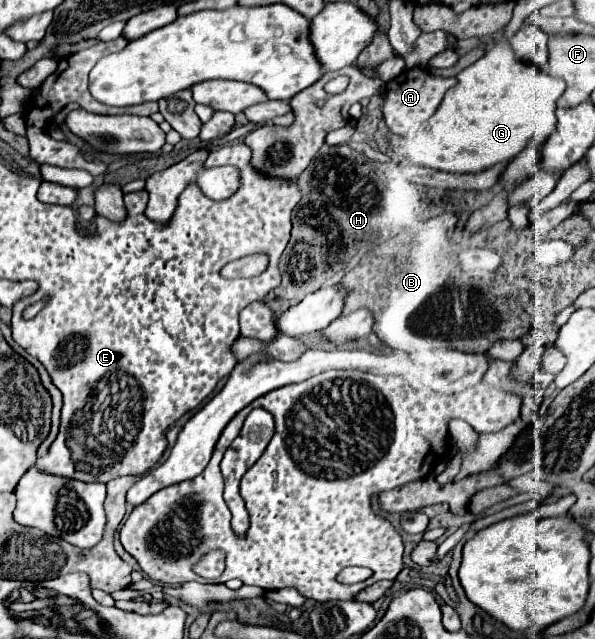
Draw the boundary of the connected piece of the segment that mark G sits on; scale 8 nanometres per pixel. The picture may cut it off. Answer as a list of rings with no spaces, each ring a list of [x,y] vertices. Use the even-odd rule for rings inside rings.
[[[513,18],[511,24],[507,24],[507,28],[505,28],[503,40],[499,40],[491,50],[487,50],[483,58],[479,58],[477,62],[473,62],[471,66],[467,66],[465,70],[461,70],[457,74],[457,84],[447,90],[437,112],[427,122],[429,130],[421,134],[419,144],[415,144],[415,148],[413,148],[413,144],[409,146],[409,142],[403,142],[401,154],[411,164],[419,164],[419,166],[435,168],[435,170],[445,170],[445,172],[455,172],[455,174],[481,172],[481,170],[487,170],[503,160],[513,160],[527,146],[527,142],[533,138],[537,128],[544,130],[546,140],[555,131],[556,102],[561,96],[561,92],[565,90],[565,82],[549,76],[547,72],[543,72],[535,64],[525,64],[515,58],[511,44],[509,44],[509,38],[517,32],[519,24],[521,22],[517,22]]]

